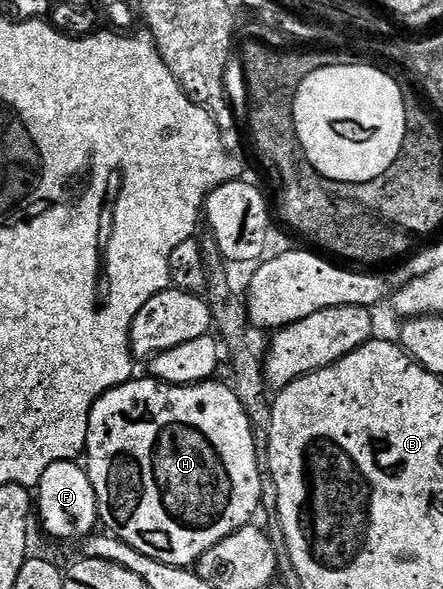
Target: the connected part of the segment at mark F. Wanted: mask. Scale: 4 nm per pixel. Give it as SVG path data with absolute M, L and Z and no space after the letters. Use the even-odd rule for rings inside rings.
M79 461L50 464L50 468L42 472L40 485L35 487L34 502L38 507L38 518L40 514L40 522L52 538L83 540L97 529L100 513L94 484L90 484L88 471Z

